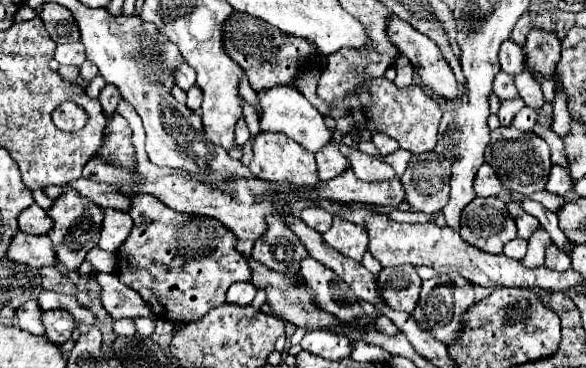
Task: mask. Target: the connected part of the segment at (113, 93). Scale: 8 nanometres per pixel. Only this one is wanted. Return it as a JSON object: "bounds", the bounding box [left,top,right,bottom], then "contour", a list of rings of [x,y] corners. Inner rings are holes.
{"bounds":[98,85,122,117],"contour":[[[106,85],[106,87],[100,91],[98,99],[100,99],[100,105],[102,105],[102,109],[104,109],[104,115],[108,117],[110,113],[116,111],[116,105],[118,105],[118,101],[122,99],[122,95],[118,93],[116,85]]]}

